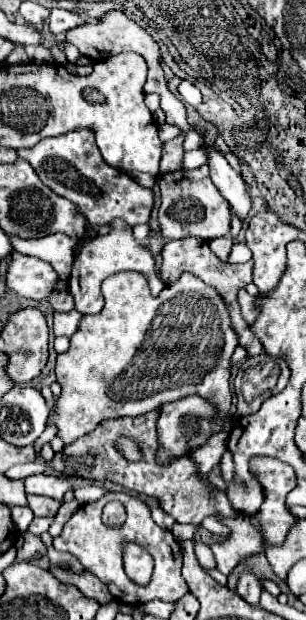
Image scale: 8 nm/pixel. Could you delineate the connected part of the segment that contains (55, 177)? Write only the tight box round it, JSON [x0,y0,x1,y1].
[16,131,154,225]

